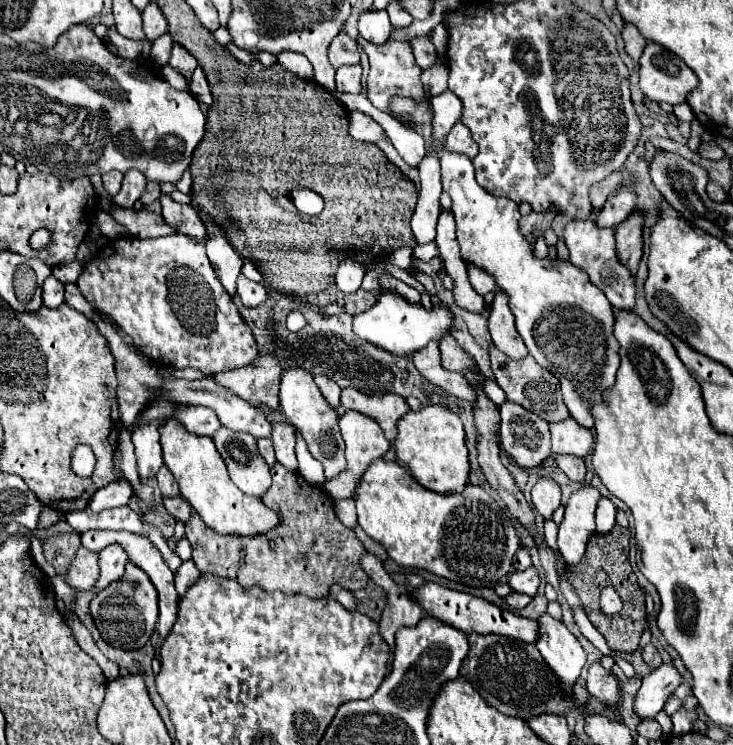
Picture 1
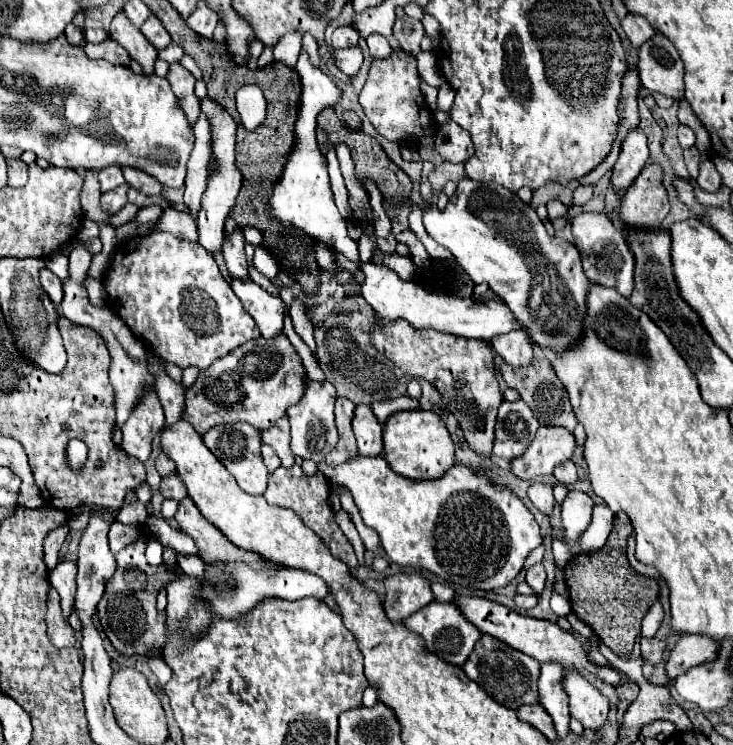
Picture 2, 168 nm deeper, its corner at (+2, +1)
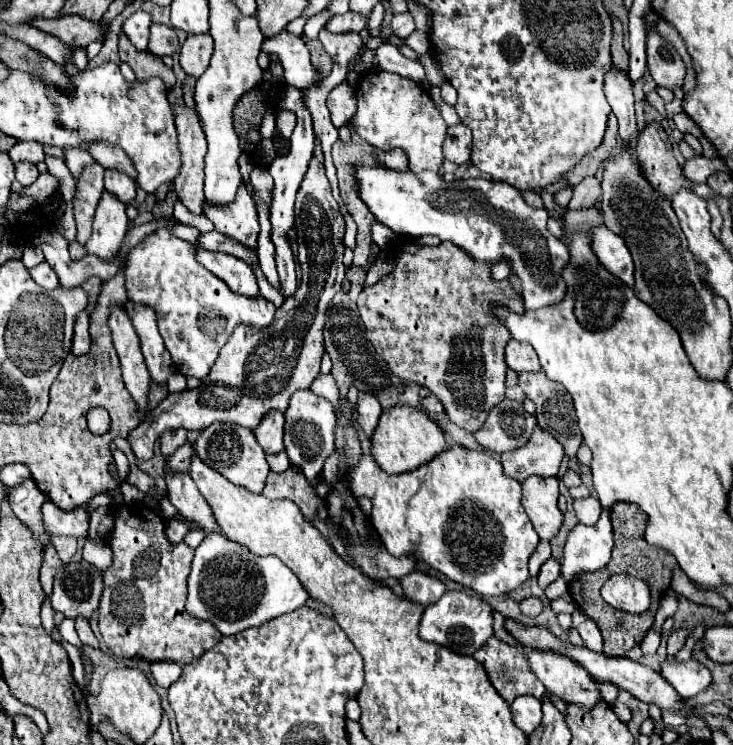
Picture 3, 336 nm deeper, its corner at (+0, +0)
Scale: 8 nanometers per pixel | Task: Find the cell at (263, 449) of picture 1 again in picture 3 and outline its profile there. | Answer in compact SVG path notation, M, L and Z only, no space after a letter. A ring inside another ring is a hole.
M285 452L279 454L267 454L267 462L273 472L285 472L289 468L289 458Z

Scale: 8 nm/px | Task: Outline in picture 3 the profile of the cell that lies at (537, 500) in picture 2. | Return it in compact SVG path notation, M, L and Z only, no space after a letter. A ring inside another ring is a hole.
M529 476L523 482L525 512L543 540L551 540L563 522L563 514L557 508L557 498L557 478Z

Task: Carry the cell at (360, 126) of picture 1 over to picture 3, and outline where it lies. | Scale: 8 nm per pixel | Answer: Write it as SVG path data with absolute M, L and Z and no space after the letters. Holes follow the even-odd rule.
M343 82L339 88L333 88L327 96L327 108L331 112L331 122L335 128L347 126L357 110L355 90L347 82Z

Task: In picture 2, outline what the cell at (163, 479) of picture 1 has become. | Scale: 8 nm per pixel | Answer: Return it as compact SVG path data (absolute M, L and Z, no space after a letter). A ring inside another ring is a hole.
M161 451L161 453L159 453L159 457L157 457L157 471L159 471L159 475L161 475L161 477L173 475L173 471L175 471L175 465L173 465L171 457L169 457L169 455L165 455L163 451Z

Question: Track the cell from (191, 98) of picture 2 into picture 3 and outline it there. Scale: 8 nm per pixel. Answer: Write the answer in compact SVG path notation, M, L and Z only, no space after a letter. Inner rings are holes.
M175 104L173 110L179 134L179 150L183 158L181 174L175 178L173 188L179 200L193 214L203 214L203 160L207 154L207 140L195 108L189 108L187 104Z

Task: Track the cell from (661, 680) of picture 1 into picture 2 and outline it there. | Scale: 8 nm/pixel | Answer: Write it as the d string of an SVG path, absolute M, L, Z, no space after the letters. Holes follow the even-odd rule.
M683 635L681 641L671 651L665 671L667 671L669 679L675 679L677 675L685 673L687 669L697 667L701 663L715 661L715 659L717 659L717 641L713 641L713 637Z

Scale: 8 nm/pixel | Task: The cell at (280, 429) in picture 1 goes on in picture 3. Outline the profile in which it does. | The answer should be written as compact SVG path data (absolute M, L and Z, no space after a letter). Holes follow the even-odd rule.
M275 412L275 414L267 414L267 418L263 418L263 422L255 428L255 438L267 454L275 454L275 452L285 450L283 426L285 426L283 414Z

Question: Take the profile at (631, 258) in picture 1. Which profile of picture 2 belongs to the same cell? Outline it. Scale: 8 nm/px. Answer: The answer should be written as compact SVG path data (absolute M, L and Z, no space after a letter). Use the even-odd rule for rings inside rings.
M649 161L641 171L641 177L633 181L631 189L625 191L621 201L619 219L627 225L659 227L669 213L669 199L663 187L661 165Z

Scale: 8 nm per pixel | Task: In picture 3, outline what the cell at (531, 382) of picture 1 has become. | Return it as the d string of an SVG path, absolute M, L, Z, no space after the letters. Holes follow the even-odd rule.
M539 370L539 372L521 372L519 374L519 386L525 392L525 396L535 402L535 408L537 408L537 424L543 430L551 432L555 438L559 438L559 442L563 444L567 456L575 456L577 454L577 448L581 444L581 432L579 432L579 426L577 426L575 410L573 410L573 404L571 404L571 398L569 398L567 390L563 386L559 386L559 382L549 380L543 374L543 370Z

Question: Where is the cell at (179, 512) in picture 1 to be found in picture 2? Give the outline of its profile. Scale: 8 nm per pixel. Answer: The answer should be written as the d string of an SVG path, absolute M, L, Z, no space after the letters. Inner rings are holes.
M177 473L173 477L161 479L161 493L163 493L165 499L175 499L175 501L181 501L187 495L185 483L181 481L181 477Z

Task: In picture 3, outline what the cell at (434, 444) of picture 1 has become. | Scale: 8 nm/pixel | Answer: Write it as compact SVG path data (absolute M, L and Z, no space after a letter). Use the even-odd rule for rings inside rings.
M393 406L391 410L385 410L371 438L371 454L387 474L417 470L439 456L443 450L447 450L443 430L425 412L411 406Z

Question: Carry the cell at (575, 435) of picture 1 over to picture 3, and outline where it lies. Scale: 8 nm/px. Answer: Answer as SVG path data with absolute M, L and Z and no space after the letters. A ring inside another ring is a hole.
M537 426L525 446L501 456L501 464L509 478L525 482L533 474L547 478L557 476L563 456L565 450L561 442Z

